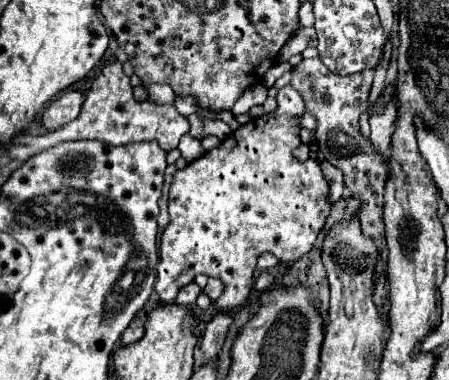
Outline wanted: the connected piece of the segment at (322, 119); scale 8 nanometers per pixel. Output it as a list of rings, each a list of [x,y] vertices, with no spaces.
[[[303,59],[299,65],[291,69],[291,87],[301,93],[305,99],[305,109],[315,115],[317,129],[315,141],[329,163],[345,175],[345,185],[353,195],[363,199],[359,209],[359,219],[365,235],[373,237],[379,253],[383,253],[383,187],[387,179],[387,159],[375,153],[375,149],[361,137],[359,133],[359,117],[369,109],[369,93],[373,83],[371,71],[361,71],[357,75],[339,77],[333,75],[319,59]]]

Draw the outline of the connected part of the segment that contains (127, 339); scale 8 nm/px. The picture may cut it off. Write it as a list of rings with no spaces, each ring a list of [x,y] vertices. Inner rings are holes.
[[[135,317],[135,319],[131,321],[131,325],[127,327],[127,331],[123,333],[121,341],[123,341],[123,345],[129,345],[129,343],[135,343],[135,341],[139,341],[139,339],[143,337],[143,333],[145,333],[145,323],[143,323],[143,319]]]

